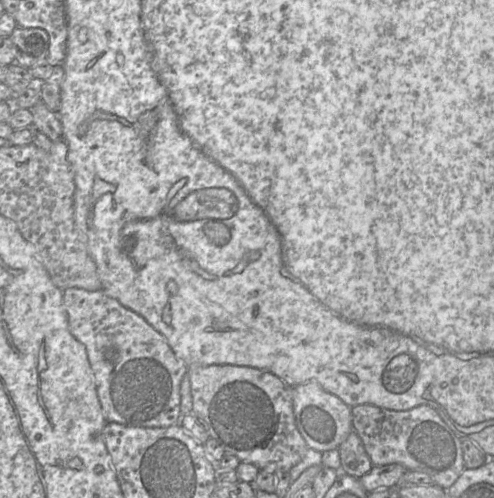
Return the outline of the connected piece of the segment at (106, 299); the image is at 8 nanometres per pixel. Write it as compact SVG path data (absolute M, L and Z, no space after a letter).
M67 288L63 290L63 303L70 332L85 347L105 419L108 422L138 427L180 425L180 386L188 366L175 355L165 337L141 315L108 296L103 289L88 291Z

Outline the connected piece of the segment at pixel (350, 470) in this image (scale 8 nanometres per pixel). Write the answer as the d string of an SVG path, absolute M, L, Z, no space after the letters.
M351 431L338 447L341 460L341 473L360 478L368 473L373 464L356 431Z

